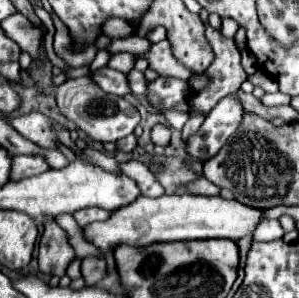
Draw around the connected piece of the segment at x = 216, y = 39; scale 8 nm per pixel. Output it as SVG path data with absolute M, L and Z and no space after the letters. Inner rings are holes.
M205 22L205 36L215 54L209 68L205 72L201 72L203 76L207 76L209 84L205 88L201 88L199 92L193 90L187 100L191 110L199 112L203 116L209 114L209 108L213 108L219 102L219 98L237 92L241 82L247 80L247 74L241 68L239 48L235 46L233 38L225 38L209 22Z

